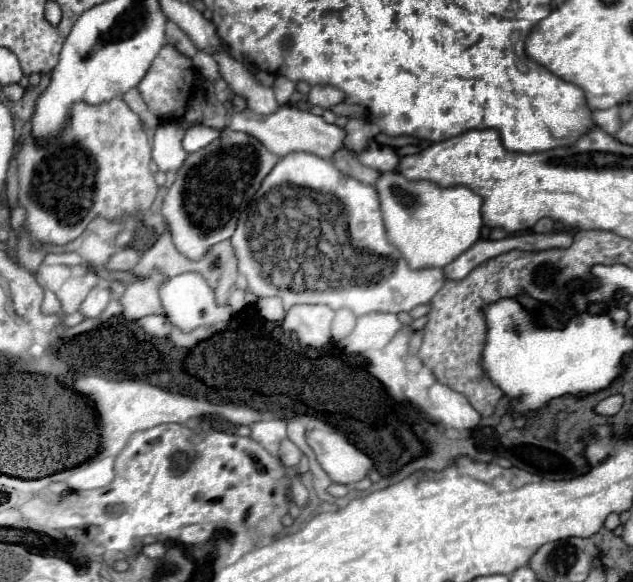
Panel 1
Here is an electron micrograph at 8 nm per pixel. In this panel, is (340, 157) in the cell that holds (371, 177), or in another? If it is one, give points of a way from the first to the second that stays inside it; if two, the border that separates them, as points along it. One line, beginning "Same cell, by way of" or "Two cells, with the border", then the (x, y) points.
Same cell, by way of (356, 169)

